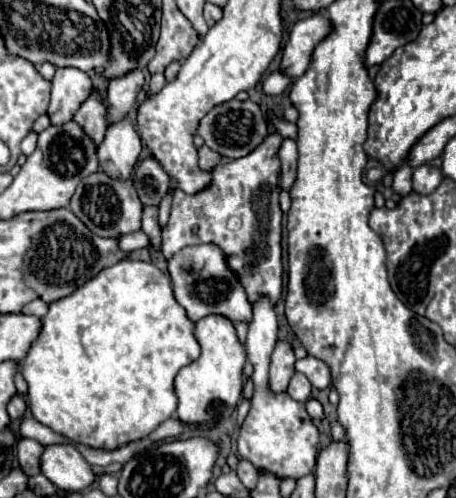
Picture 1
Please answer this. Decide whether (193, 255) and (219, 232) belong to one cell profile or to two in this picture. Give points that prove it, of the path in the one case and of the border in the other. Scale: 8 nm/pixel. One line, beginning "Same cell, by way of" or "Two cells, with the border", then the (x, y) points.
Two cells, with the border (168, 260), (175, 257), (175, 253), (180, 253), (188, 246), (210, 243), (221, 248), (221, 253), (224, 253), (225, 265)

